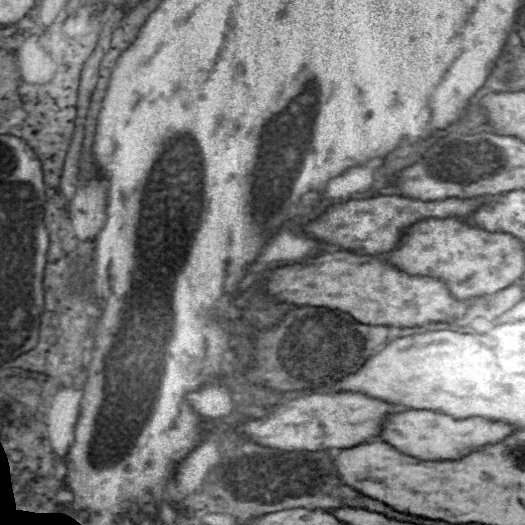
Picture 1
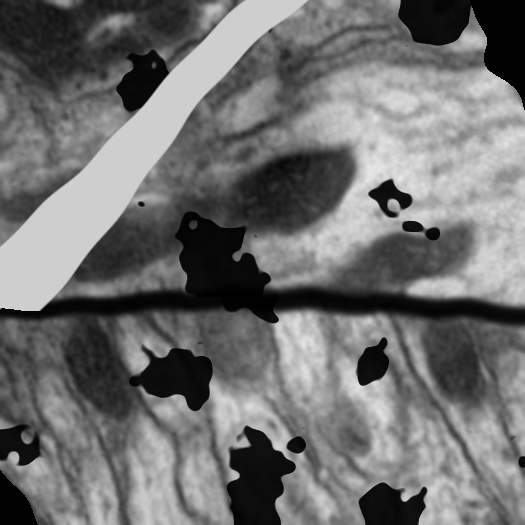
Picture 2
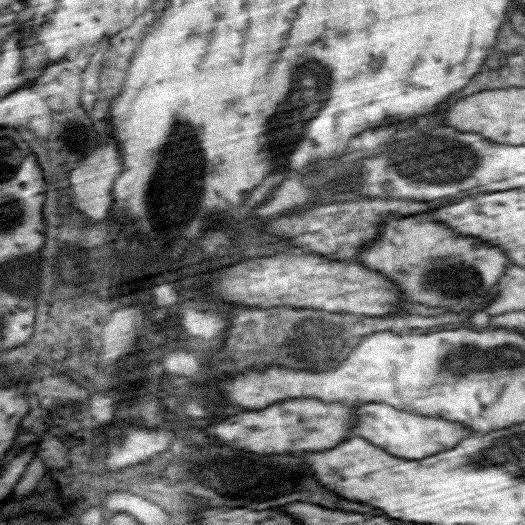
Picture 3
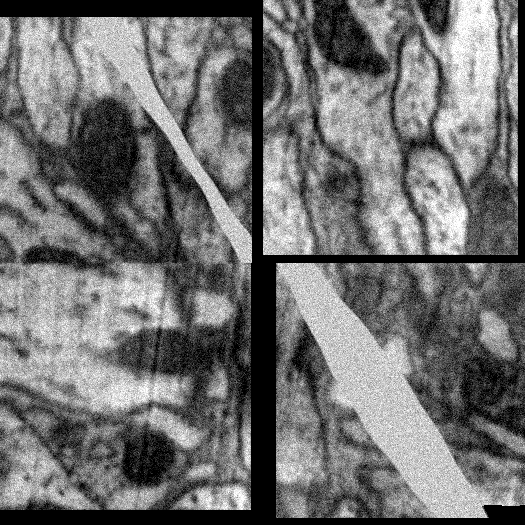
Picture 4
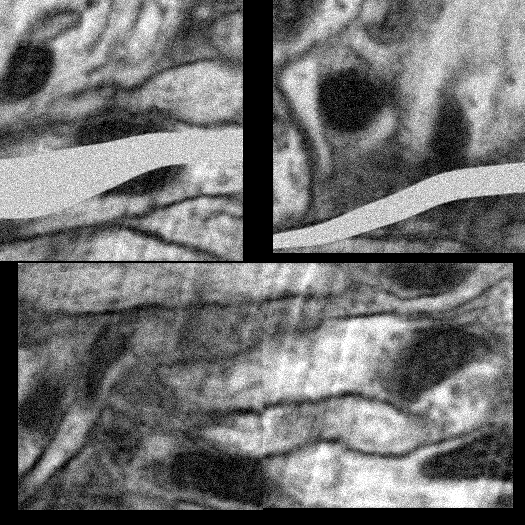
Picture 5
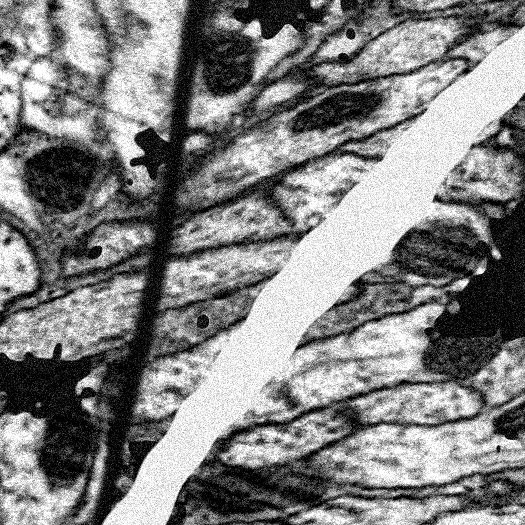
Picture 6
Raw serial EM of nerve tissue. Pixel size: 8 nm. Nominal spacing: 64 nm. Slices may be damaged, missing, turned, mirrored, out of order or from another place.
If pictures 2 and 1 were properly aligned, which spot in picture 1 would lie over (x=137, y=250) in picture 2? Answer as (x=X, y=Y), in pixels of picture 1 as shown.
(x=146, y=361)

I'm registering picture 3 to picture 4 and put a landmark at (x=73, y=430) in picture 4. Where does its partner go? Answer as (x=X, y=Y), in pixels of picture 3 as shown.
(x=117, y=69)

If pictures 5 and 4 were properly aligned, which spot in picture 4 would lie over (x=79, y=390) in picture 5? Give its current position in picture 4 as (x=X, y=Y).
(x=452, y=425)

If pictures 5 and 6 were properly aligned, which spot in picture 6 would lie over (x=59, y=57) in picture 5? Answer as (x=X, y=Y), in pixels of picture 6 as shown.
(x=255, y=45)

